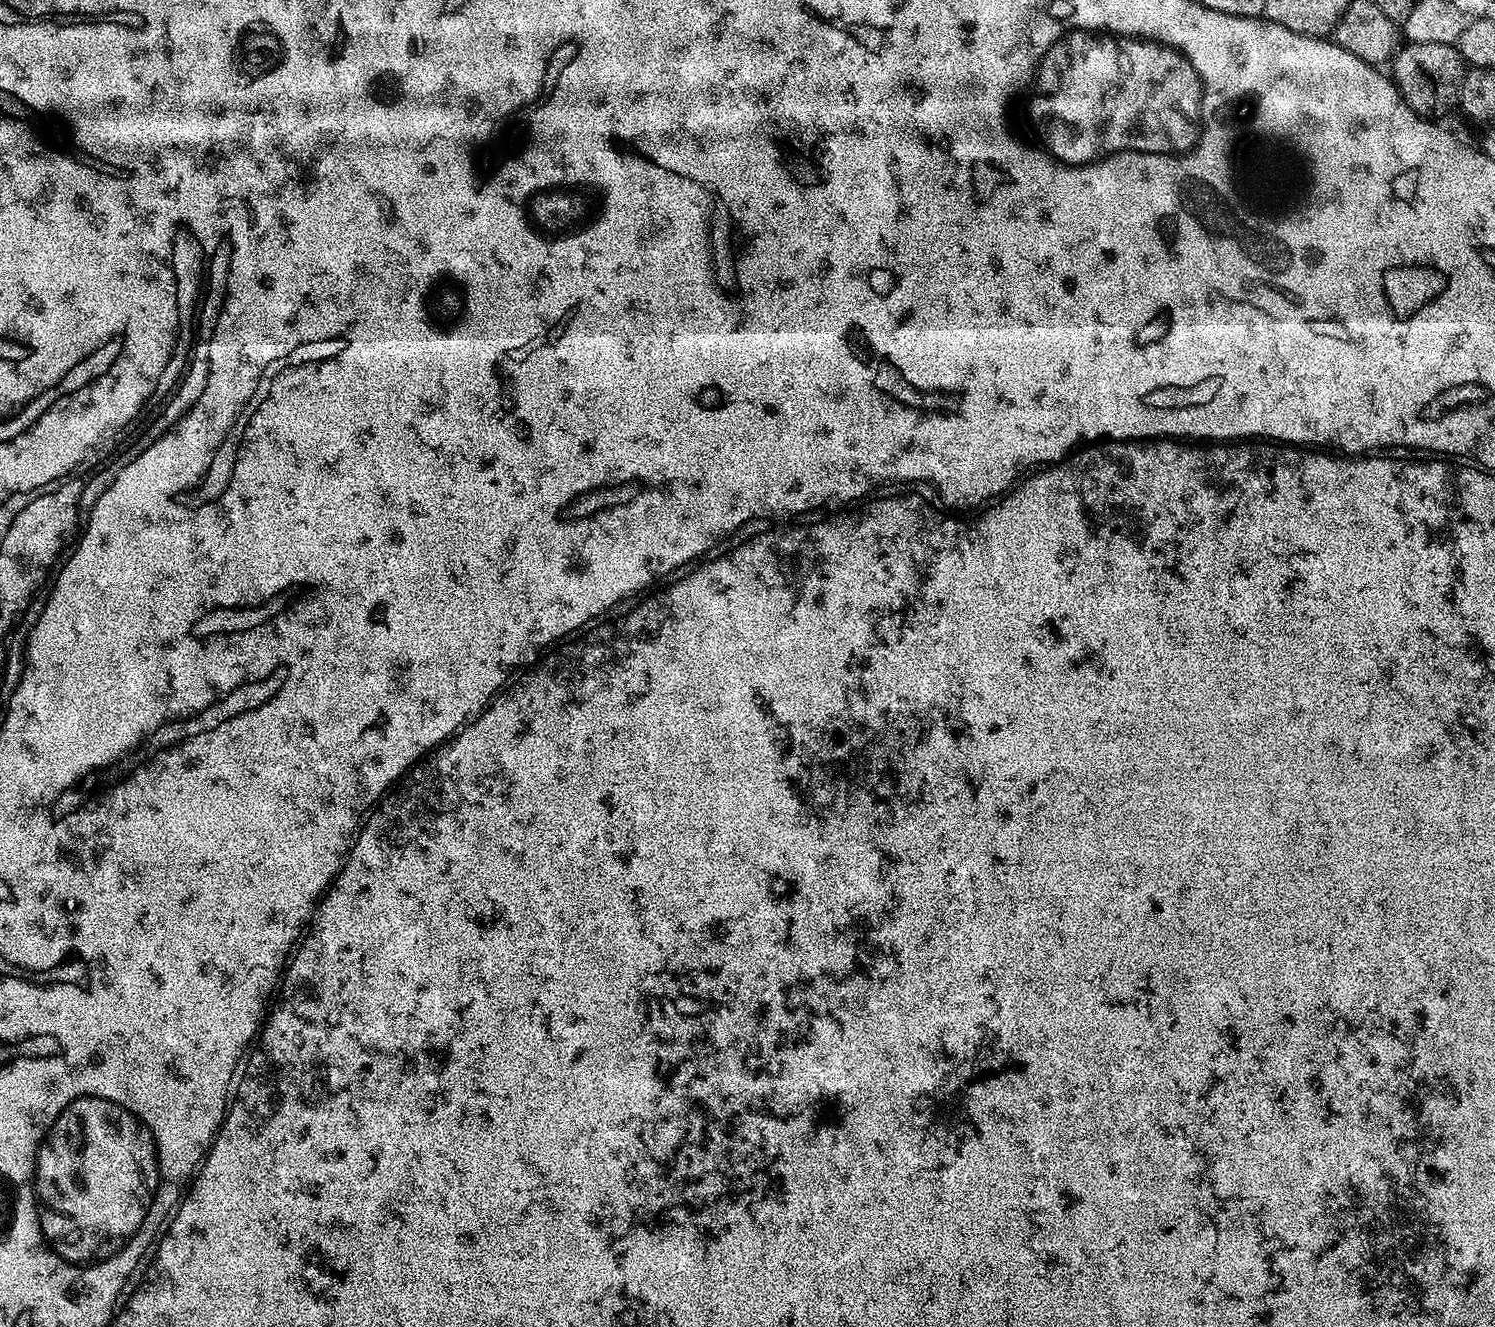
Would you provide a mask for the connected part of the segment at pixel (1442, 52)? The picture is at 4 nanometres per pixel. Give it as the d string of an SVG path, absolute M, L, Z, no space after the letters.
M1434 42L1405 43L1391 61L1391 68L1391 79L1400 95L1419 116L1440 118L1436 116L1444 116L1451 108L1455 109L1459 105L1462 78L1466 71L1459 47Z

